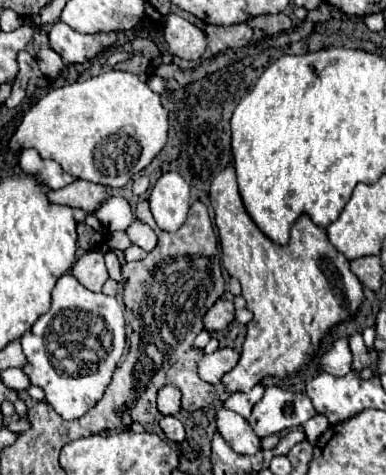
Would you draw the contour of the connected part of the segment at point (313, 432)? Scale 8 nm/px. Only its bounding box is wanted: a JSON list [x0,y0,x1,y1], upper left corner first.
[303,414,329,444]

